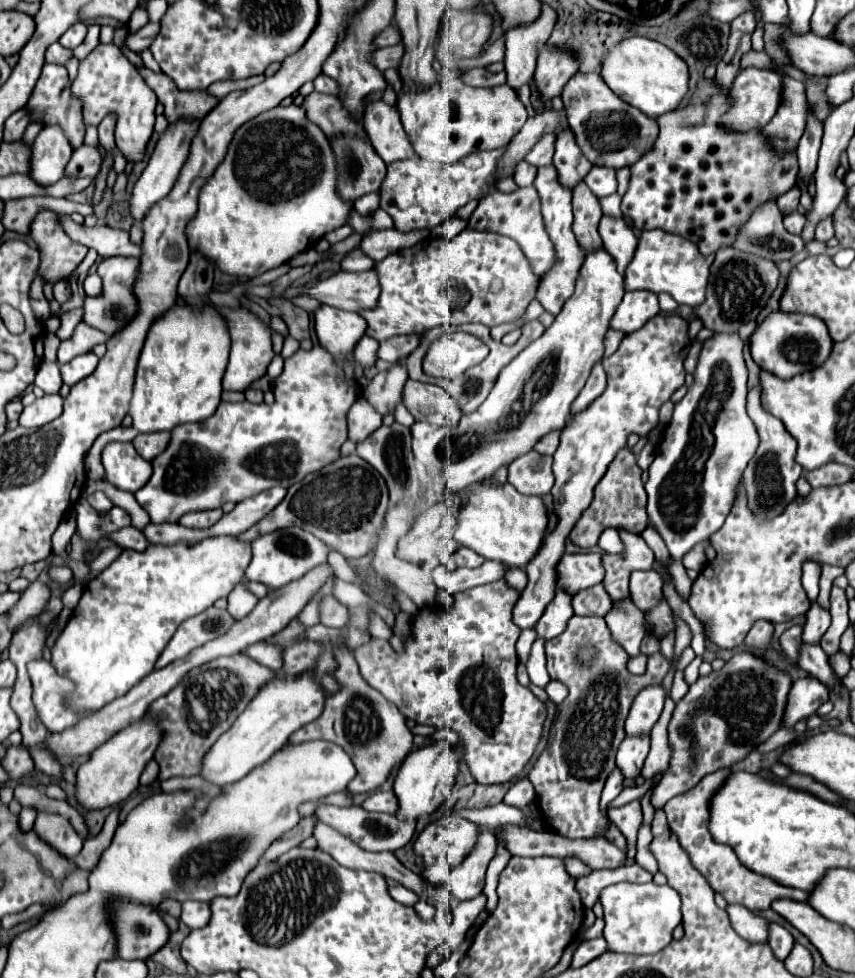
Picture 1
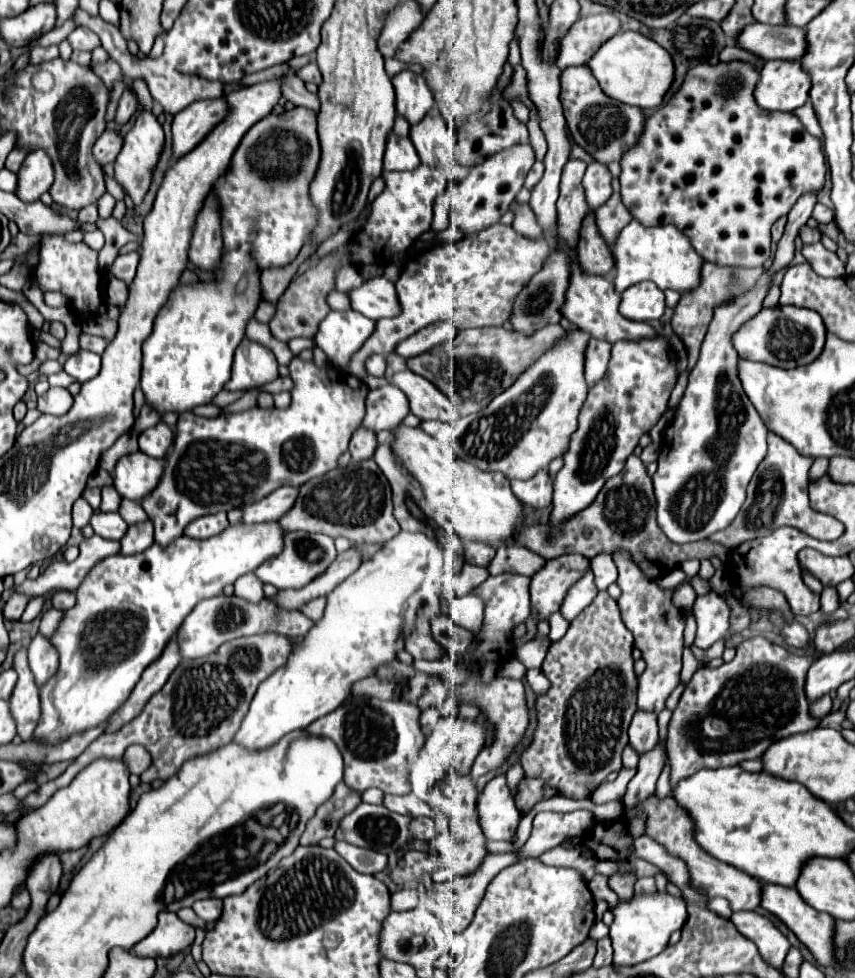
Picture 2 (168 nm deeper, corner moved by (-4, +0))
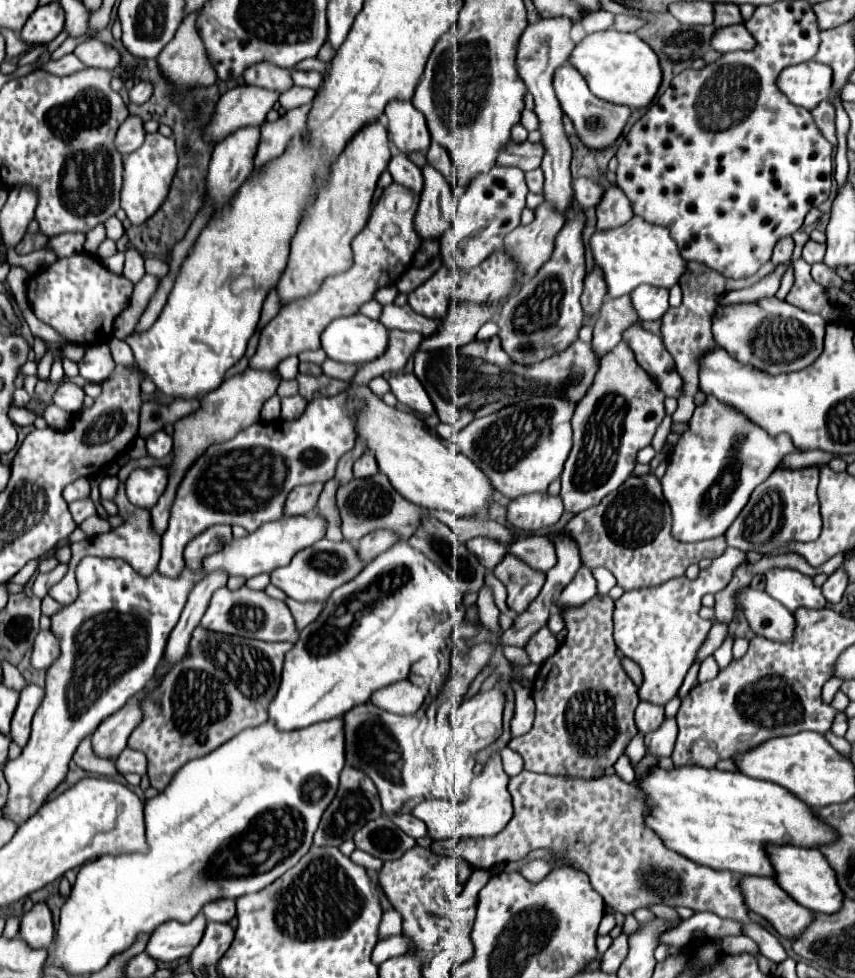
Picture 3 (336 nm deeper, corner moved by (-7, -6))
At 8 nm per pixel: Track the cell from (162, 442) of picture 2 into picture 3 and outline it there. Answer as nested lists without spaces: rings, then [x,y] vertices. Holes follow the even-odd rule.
[[[159,430],[159,432],[155,432],[153,436],[147,438],[149,456],[153,456],[153,458],[157,458],[157,460],[165,458],[165,456],[171,452],[171,448],[173,448],[173,440],[171,440],[171,436],[165,434],[163,430]]]

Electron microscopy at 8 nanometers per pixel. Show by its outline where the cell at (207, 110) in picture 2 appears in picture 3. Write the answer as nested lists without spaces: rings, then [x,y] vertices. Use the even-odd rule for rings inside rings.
[[[249,84],[227,90],[221,96],[209,126],[205,128],[205,140],[217,144],[219,140],[223,140],[223,136],[229,136],[241,126],[263,124],[277,98],[279,92]]]

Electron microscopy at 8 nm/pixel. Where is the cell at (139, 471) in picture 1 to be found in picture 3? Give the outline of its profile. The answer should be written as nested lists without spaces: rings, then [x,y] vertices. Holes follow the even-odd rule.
[[[163,466],[153,468],[137,468],[129,474],[127,482],[127,498],[131,504],[139,508],[153,508],[167,486],[167,470]]]

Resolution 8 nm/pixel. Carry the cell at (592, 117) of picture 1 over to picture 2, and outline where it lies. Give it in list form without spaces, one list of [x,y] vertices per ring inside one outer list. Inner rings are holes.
[[[574,66],[562,72],[560,76],[562,84],[562,106],[564,116],[568,122],[568,128],[572,132],[572,138],[600,164],[618,162],[628,148],[632,148],[638,140],[638,136],[644,130],[646,116],[640,108],[628,106],[624,102],[618,102],[602,92],[600,84],[596,82],[592,70],[588,66]]]

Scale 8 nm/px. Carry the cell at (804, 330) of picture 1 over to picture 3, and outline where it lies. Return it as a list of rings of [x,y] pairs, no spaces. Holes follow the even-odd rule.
[[[761,298],[753,304],[717,306],[711,318],[713,340],[735,360],[769,374],[795,372],[811,366],[823,352],[825,320],[819,314],[799,310],[779,298]]]

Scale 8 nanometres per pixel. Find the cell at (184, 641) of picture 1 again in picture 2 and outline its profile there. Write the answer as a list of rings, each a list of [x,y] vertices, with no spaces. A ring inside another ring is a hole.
[[[216,596],[216,598],[208,598],[200,602],[188,614],[176,638],[178,638],[178,650],[180,650],[182,660],[194,660],[194,658],[202,658],[216,652],[224,642],[230,642],[234,638],[262,634],[262,632],[278,632],[284,636],[304,636],[310,632],[312,626],[314,622],[306,618],[302,612],[280,614],[280,610],[276,610],[276,604],[272,604],[268,598],[264,598],[260,604],[250,604],[236,596],[230,596],[230,598]]]

